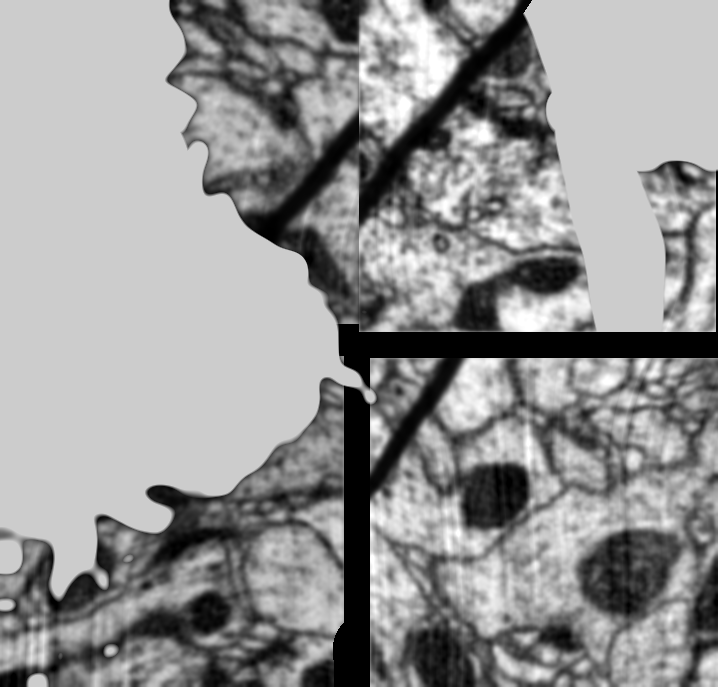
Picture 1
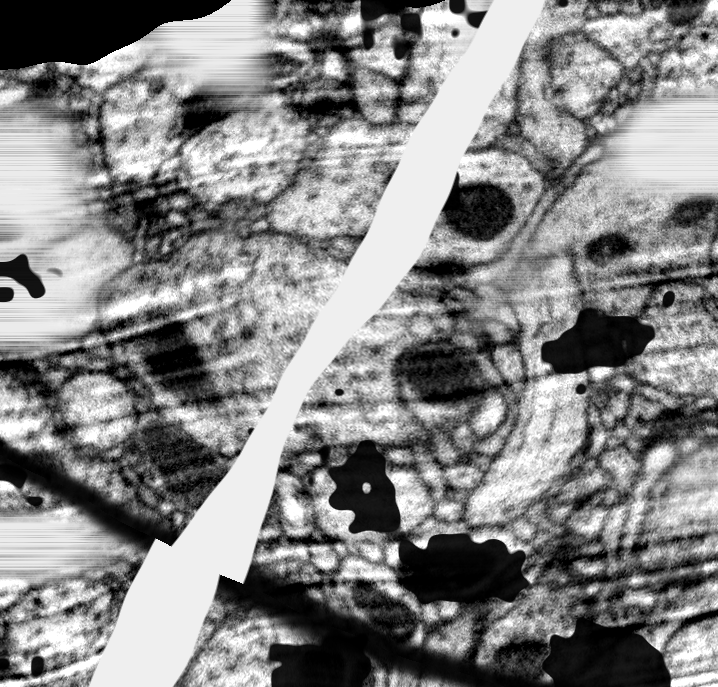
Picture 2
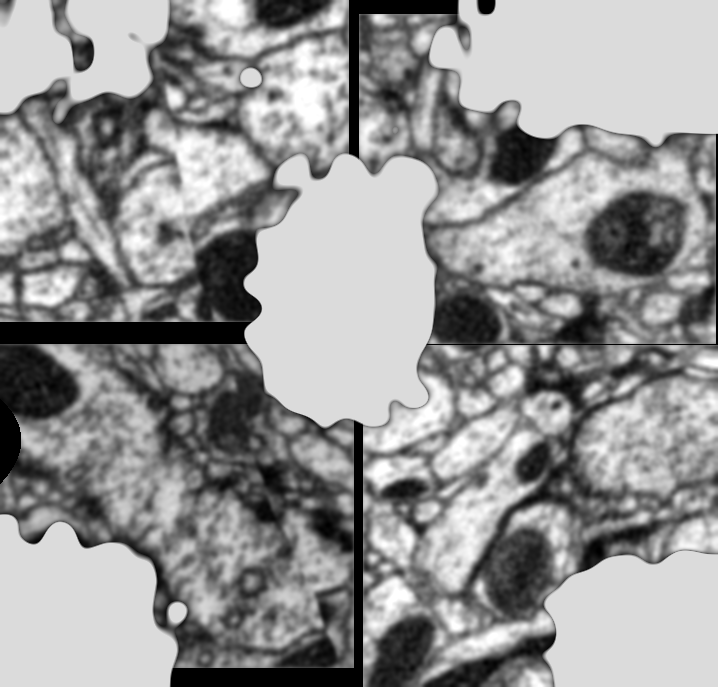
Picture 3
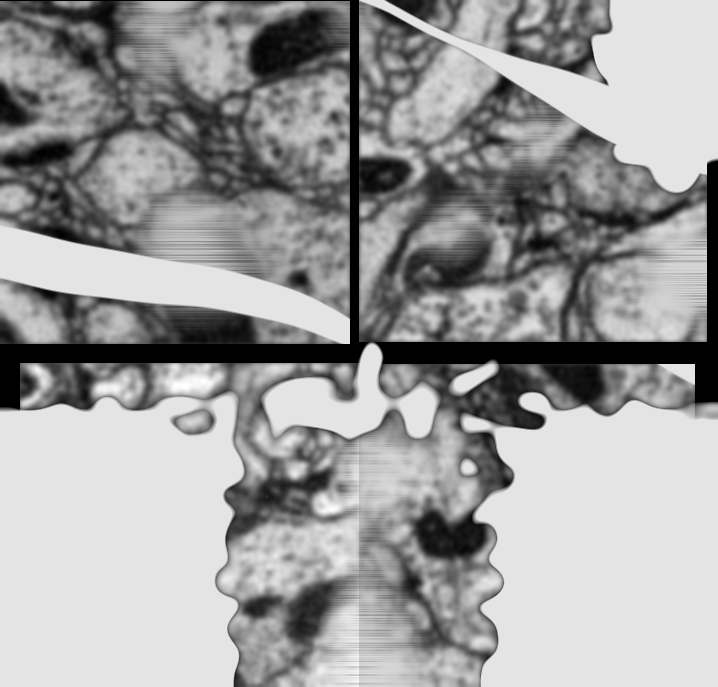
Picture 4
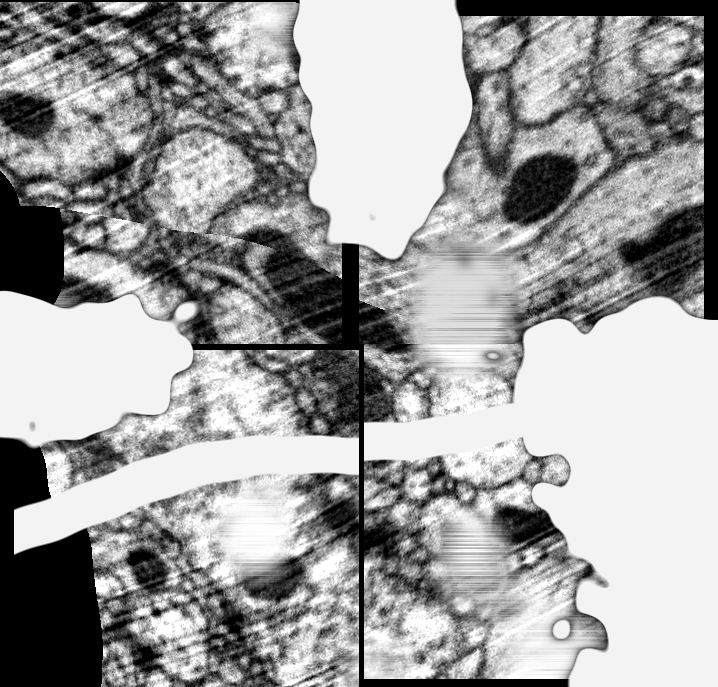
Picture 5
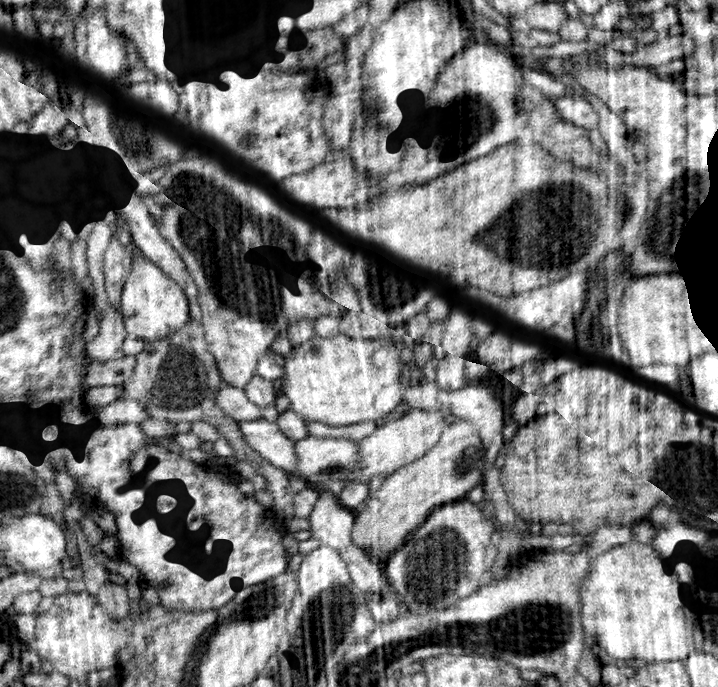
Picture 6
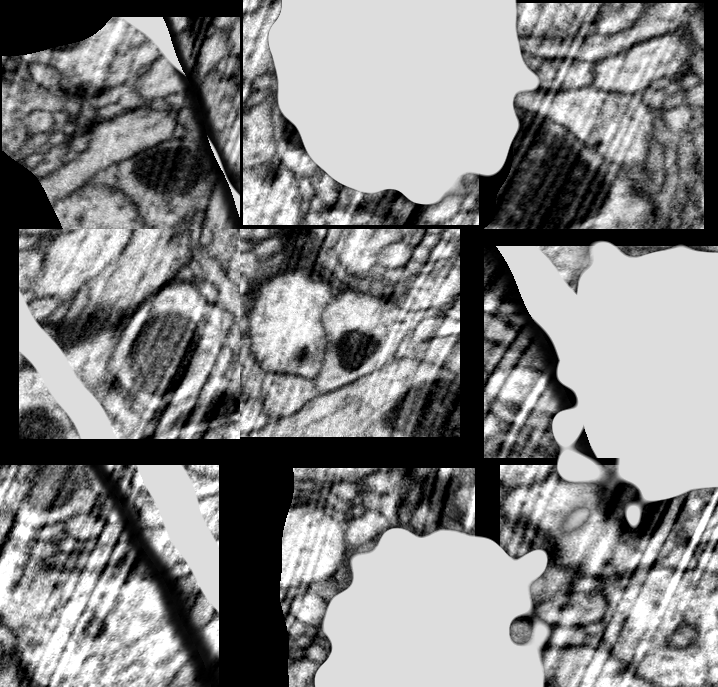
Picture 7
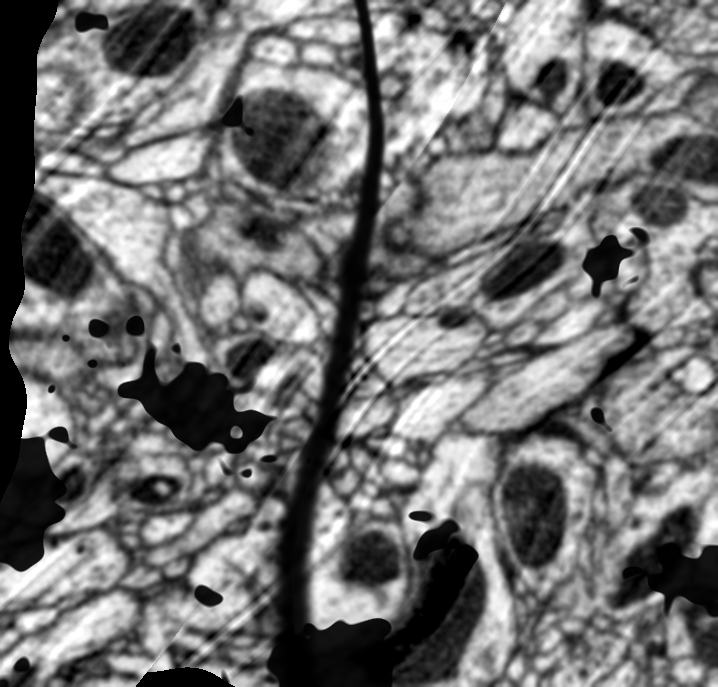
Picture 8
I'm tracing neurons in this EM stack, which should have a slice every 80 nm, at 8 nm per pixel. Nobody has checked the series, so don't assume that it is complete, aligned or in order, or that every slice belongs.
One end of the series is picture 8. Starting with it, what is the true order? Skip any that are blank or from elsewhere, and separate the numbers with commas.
8, 7, 6, 3, 1, 5, 4, 2

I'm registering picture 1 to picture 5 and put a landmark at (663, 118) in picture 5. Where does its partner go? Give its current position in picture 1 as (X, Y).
(597, 444)

